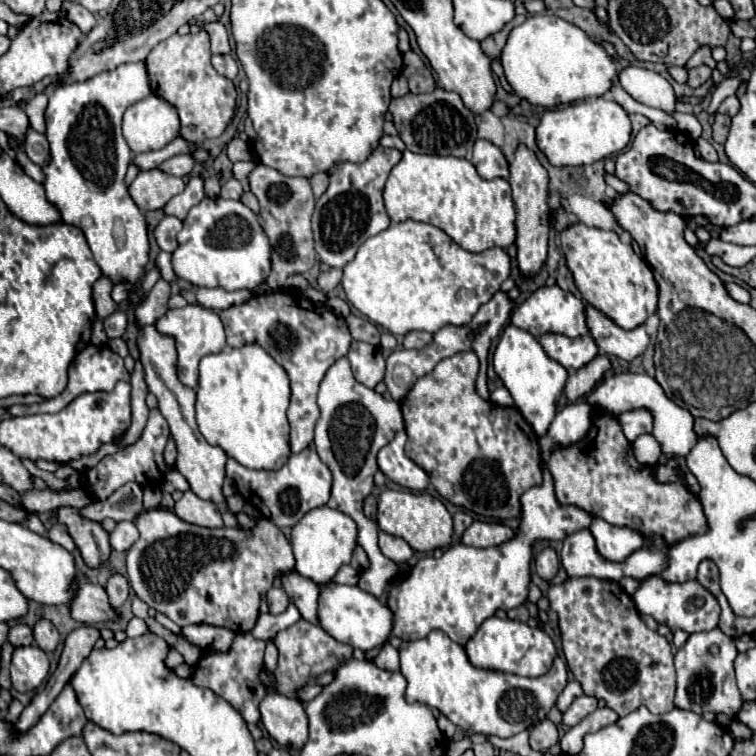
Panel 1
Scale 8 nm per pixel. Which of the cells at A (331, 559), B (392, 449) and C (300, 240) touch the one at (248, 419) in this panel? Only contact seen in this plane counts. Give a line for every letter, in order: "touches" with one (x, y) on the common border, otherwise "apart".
A: apart
B: apart
C: apart

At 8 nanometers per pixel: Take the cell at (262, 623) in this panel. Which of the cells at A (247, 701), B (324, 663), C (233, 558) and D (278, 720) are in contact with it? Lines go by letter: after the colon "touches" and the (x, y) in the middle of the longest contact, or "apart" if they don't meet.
A: touches (256, 637)
B: touches (284, 628)
C: touches (255, 622)
D: apart

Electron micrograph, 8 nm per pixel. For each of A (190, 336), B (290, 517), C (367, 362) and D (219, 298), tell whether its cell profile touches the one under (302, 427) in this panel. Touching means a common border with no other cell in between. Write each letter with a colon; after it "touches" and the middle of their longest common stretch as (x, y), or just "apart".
A: touches (223, 328)
B: touches (302, 449)
C: touches (348, 347)
D: touches (236, 304)

